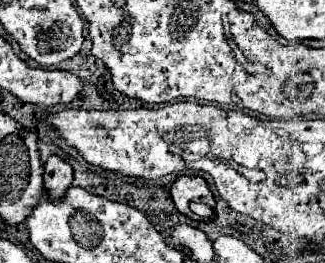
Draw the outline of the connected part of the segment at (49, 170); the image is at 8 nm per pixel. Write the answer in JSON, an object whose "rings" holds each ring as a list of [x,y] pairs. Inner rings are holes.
{"rings":[[[51,155],[45,163],[43,181],[45,181],[45,189],[49,191],[51,199],[59,199],[73,181],[73,169],[59,155]]]}

